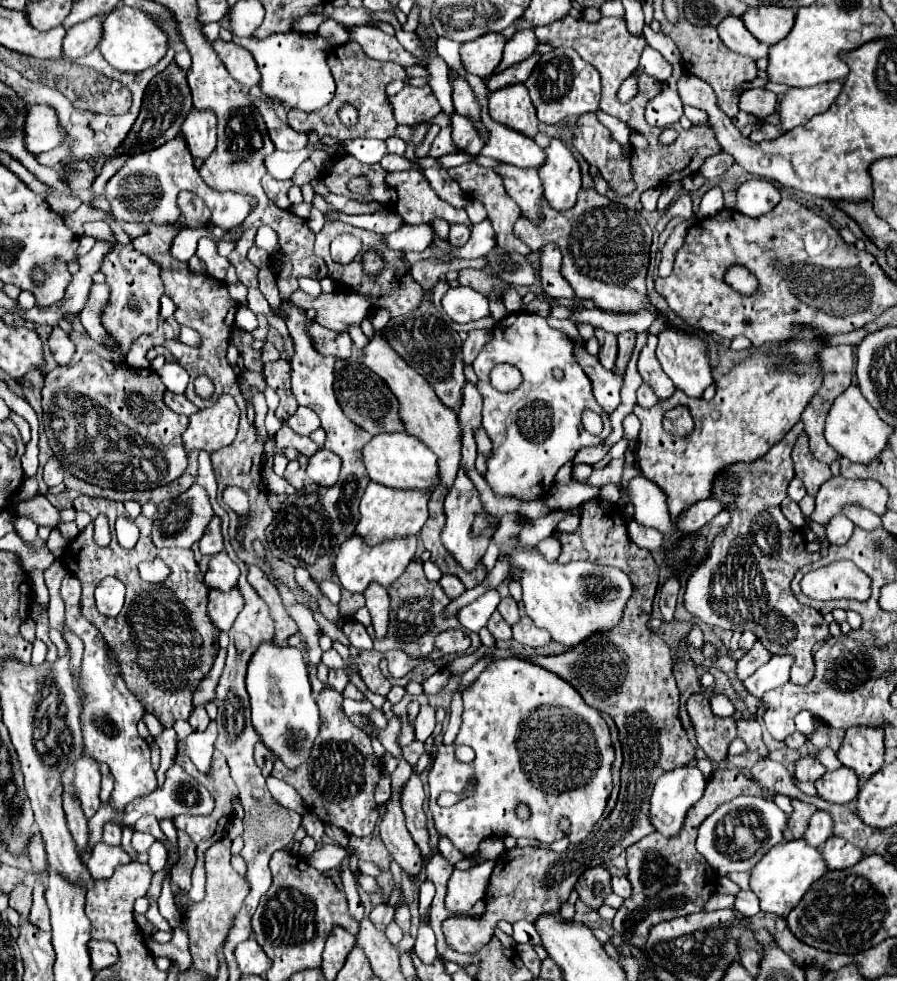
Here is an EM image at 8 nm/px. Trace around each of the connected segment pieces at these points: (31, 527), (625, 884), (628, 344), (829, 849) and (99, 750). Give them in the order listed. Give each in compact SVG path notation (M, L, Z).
M18 517L18 519L14 521L14 527L16 527L16 533L18 533L26 543L38 543L38 535L36 535L38 525L36 525L32 519Z
M612 877L612 889L616 895L620 895L624 899L630 897L630 893L632 893L632 885L626 877Z
M634 331L618 335L618 359L616 359L616 369L614 369L616 373L624 375L624 369L626 369L626 363L630 361L630 357L632 357L634 345L636 345L636 333Z
M832 837L822 845L822 855L830 869L848 869L856 865L864 853L844 837Z
M68 573L62 579L62 587L60 587L60 595L64 599L66 605L66 627L82 639L84 643L84 657L82 657L82 665L80 671L74 677L76 683L76 693L80 695L80 721L82 721L82 747L84 753L90 755L92 759L96 759L98 763L106 763L110 767L110 773L114 775L114 793L112 799L108 803L104 803L96 815L88 821L90 823L90 845L88 845L88 853L80 853L82 859L88 859L92 847L96 841L102 839L102 825L110 819L116 819L122 825L122 811L124 805L130 803L136 797L144 797L148 793L152 793L156 789L156 773L150 765L150 749L148 743L138 735L138 721L144 715L144 707L140 705L140 701L128 691L122 673L120 673L120 665L114 665L114 655L110 651L110 647L106 645L104 637L100 635L100 631L82 617L80 611L80 581Z

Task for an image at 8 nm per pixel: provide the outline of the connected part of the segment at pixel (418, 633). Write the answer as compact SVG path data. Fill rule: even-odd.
M414 561L406 567L406 571L390 585L390 627L386 639L378 641L374 639L376 651L388 651L388 649L404 649L414 659L424 657L424 637L434 637L446 629L462 629L456 621L456 617L446 619L442 615L442 609L448 605L448 597L440 589L438 583L430 583L424 577L422 563Z

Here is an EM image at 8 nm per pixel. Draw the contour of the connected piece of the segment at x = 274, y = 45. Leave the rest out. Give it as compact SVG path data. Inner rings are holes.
M272 33L268 37L242 37L234 39L244 45L256 59L256 65L262 73L260 89L268 99L276 99L290 109L300 111L316 111L330 103L334 95L330 95L330 67L326 63L328 51L332 43L320 33Z

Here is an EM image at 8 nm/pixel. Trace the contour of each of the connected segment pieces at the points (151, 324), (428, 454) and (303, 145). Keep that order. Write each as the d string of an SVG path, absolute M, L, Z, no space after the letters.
M94 221L84 225L84 233L92 235L94 239L112 241L114 249L104 257L100 271L106 275L106 283L110 287L110 301L102 313L102 325L106 329L106 335L118 343L120 353L128 355L132 343L142 335L152 335L158 329L158 313L160 313L160 297L164 295L164 285L160 281L158 265L148 261L148 257L142 257L132 245L120 245L108 223Z
M406 431L378 433L362 449L362 463L372 481L380 485L390 485L394 489L434 489L438 483L436 455L414 435Z
M252 97L252 101L258 105L264 121L266 121L270 139L272 139L272 143L274 143L276 149L280 149L280 151L300 151L300 149L308 149L310 141L308 141L308 135L306 133L298 133L288 123L280 121L268 101L258 99L258 97Z

